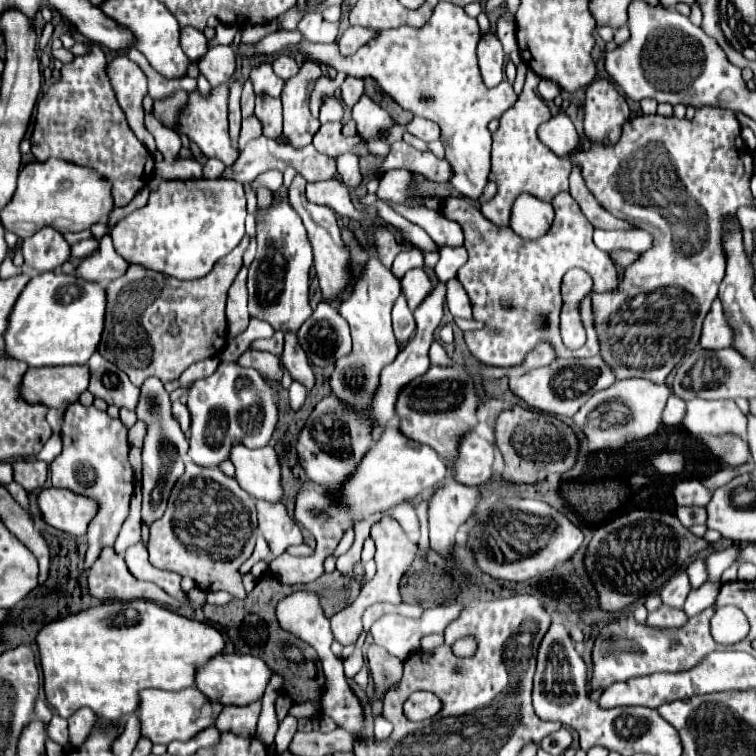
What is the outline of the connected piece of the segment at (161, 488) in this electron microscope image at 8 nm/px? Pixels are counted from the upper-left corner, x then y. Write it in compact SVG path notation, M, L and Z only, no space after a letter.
M150 377L140 389L140 403L136 409L138 419L148 423L148 435L144 439L142 449L142 523L150 527L156 519L160 519L166 511L168 495L176 483L176 479L184 473L184 455L188 451L188 441L180 431L180 425L170 415L170 395L166 393L160 379Z

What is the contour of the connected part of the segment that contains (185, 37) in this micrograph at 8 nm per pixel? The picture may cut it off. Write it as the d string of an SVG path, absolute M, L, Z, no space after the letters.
M182 27L182 31L180 31L180 43L182 43L184 53L190 57L190 61L202 57L208 51L208 47L206 47L208 39L204 37L202 31L198 31L194 27Z

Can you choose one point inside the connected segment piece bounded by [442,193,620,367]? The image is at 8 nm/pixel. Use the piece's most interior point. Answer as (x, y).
(514, 285)

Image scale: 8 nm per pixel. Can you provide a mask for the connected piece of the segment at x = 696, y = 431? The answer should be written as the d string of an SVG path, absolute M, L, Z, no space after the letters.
M694 399L688 401L688 411L684 417L684 429L692 435L722 435L732 433L738 437L746 437L748 415L738 409L732 399L706 401Z

